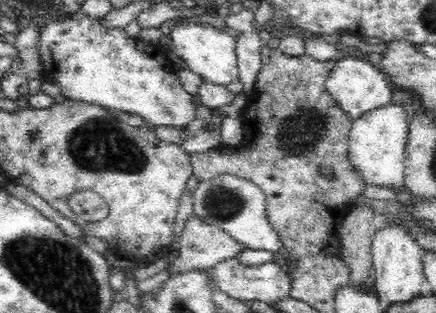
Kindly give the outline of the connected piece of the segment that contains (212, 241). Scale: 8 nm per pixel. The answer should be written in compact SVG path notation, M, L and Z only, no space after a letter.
M192 212L186 220L185 229L180 237L179 255L171 263L170 275L192 271L193 269L211 269L220 261L235 258L244 248L247 247L232 237L226 236L225 232L218 226L211 226Z

